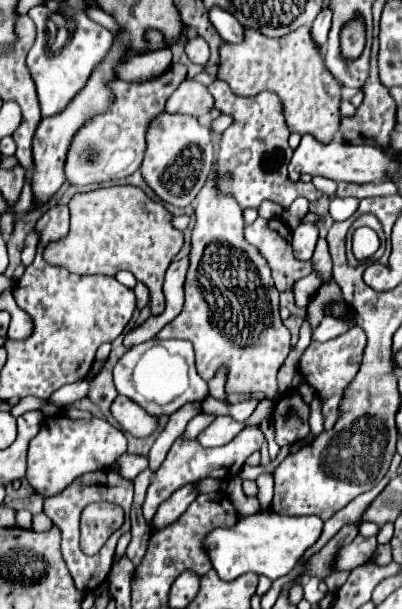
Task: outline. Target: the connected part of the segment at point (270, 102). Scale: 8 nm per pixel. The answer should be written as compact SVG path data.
M219 79L209 85L209 93L215 99L215 109L233 117L233 123L223 131L217 145L215 175L221 193L231 195L241 209L259 209L267 199L281 207L289 207L297 197L305 197L309 201L323 197L323 193L311 183L289 183L287 165L293 149L287 143L289 129L277 95L265 91L255 97L237 97L229 91L229 85Z

